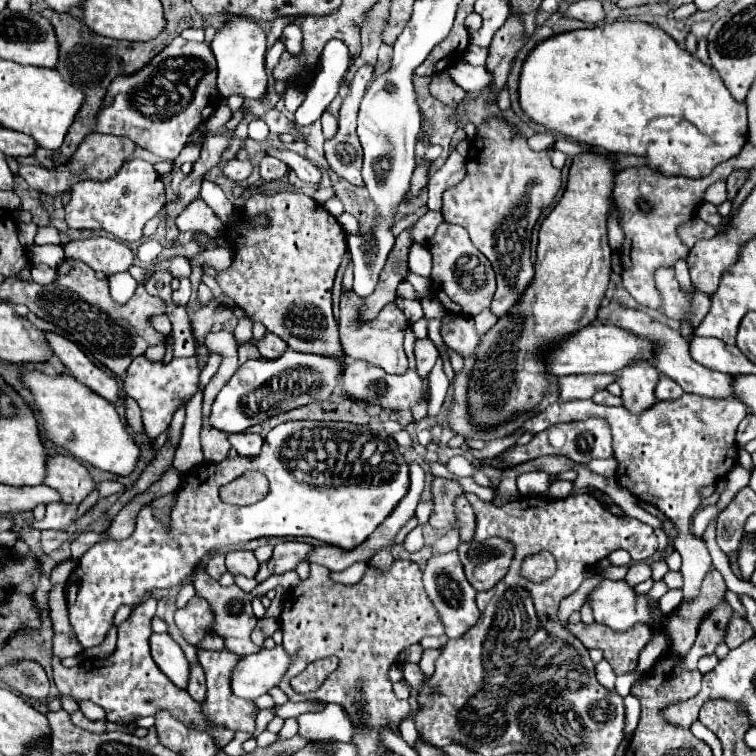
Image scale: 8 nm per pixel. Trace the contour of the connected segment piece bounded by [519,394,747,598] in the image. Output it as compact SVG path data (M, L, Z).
M683 394L677 400L659 400L655 406L643 410L643 414L631 414L631 410L625 406L603 406L595 404L593 400L571 400L547 406L545 410L527 418L519 430L537 434L559 422L587 420L589 414L605 418L611 426L613 456L619 462L615 480L637 500L653 504L677 524L679 538L675 548L683 558L683 598L693 598L699 592L703 576L713 564L703 539L695 538L690 532L691 516L703 502L701 490L725 478L729 470L737 466L739 450L735 434L739 422L747 416L747 406L739 400L715 402L711 398L699 398L697 394Z

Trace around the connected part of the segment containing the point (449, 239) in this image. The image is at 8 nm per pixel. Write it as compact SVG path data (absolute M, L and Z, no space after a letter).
M441 222L431 240L427 240L427 250L433 256L433 290L443 302L445 310L461 316L477 316L489 308L495 294L495 272L489 260L471 244L465 228Z

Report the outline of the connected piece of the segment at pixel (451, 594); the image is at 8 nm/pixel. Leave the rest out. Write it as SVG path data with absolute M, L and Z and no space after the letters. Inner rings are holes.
M457 550L431 556L425 570L423 570L423 584L425 584L429 598L433 600L435 608L437 608L441 622L445 624L445 634L449 638L461 638L479 620L479 610L477 610L477 604L475 604L477 592L469 584L469 580L465 578Z

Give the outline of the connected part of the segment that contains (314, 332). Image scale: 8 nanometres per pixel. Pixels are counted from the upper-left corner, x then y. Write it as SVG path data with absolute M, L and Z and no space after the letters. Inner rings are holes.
M255 194L237 208L237 220L223 234L231 244L233 264L215 276L221 290L253 320L281 336L291 350L339 358L343 350L333 318L331 291L335 272L347 252L341 224L305 194ZM259 216L267 216L269 224L253 224L253 218Z

